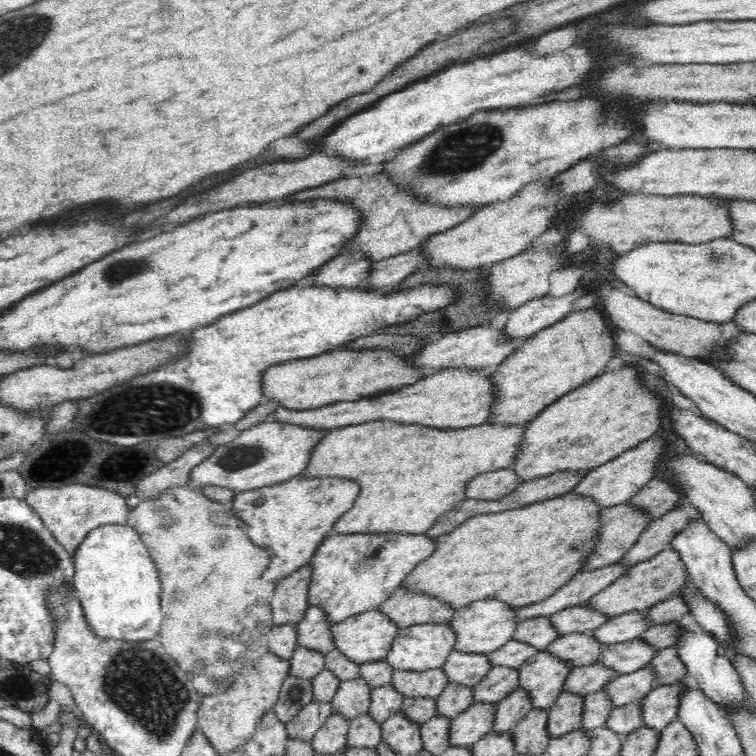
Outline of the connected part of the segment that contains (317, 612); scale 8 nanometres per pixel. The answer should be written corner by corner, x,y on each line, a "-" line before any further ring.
311,606
306,610
302,620
296,623
298,631
298,646
326,654
336,649
332,640
330,621
326,619
326,611
320,607

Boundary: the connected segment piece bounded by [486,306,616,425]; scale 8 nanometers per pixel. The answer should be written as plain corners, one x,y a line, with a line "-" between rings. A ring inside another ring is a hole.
597,306
572,312
557,324
524,340
507,360
493,368
496,400
486,423
528,423
558,398
603,375
616,347
609,324
602,308

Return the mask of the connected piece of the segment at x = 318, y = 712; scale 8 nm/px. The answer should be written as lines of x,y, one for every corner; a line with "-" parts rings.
312,701
298,711
298,714
289,720
286,732
290,739
300,739
311,742
319,728
333,713
331,701

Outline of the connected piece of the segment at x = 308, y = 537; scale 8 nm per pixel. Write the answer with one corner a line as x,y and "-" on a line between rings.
298,475
281,483
238,492
231,502
231,510
238,520
242,518
250,526
248,536
254,544
274,550
272,564
266,570
266,580
274,582
310,563
318,544
322,544
336,520
352,508
358,494
360,486
352,480

